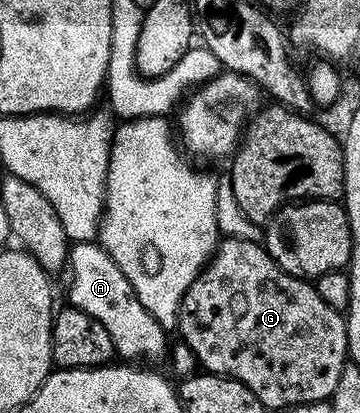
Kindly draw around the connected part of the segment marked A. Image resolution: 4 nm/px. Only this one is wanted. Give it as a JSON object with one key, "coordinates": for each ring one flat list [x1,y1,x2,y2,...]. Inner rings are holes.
{"coordinates":[[95,242,76,243,69,252,69,272,70,268,71,285,67,288,70,307,80,308,85,314,97,318,97,322,109,330,115,351,124,361,143,361,155,366,158,360,166,358,168,333,159,325,157,318,141,306,129,278,125,278,121,266,109,258,102,246]]}

